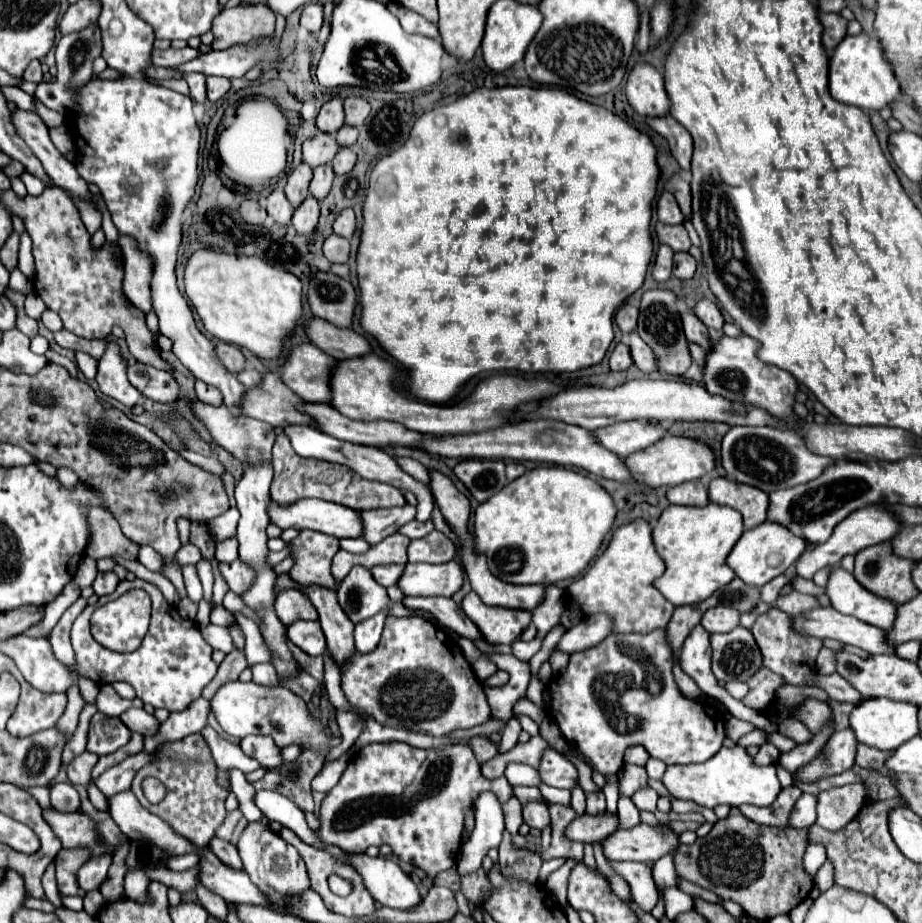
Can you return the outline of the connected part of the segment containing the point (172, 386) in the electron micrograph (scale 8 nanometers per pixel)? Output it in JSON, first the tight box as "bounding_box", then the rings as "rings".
{"bounding_box":[128,363,180,403],"rings":[[[134,363],[128,367],[130,383],[146,397],[160,401],[160,403],[176,403],[180,399],[180,385],[178,381],[152,365]]]}

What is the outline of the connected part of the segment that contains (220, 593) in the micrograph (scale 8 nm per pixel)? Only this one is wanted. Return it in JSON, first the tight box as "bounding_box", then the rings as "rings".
{"bounding_box":[210,558,230,606],"rings":[[[212,558],[210,562],[211,562],[213,573],[214,573],[214,586],[213,586],[212,601],[216,606],[218,606],[222,604],[225,594],[230,589],[219,572],[217,559]]]}

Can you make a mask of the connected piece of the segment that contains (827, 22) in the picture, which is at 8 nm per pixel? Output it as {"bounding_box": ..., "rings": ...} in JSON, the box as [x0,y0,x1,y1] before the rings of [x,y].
{"bounding_box":[820,13,848,53],"rings":[[[820,13],[820,19],[822,19],[822,25],[824,25],[822,43],[824,43],[826,51],[832,53],[838,47],[838,43],[846,37],[848,21],[838,13]]]}

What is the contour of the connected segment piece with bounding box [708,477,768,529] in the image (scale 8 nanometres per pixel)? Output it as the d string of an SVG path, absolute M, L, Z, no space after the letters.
M714 477L708 485L708 499L716 505L736 509L742 515L746 529L752 529L766 521L768 495L764 491L758 491L758 487L736 483L726 477Z

